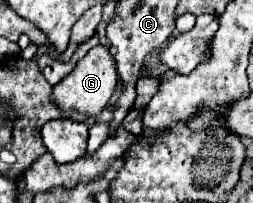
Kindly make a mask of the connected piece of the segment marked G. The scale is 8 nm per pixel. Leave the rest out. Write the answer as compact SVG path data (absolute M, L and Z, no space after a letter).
M95 46L87 52L87 56L83 60L79 60L75 64L75 68L57 86L53 86L53 100L57 100L57 106L65 114L71 114L73 110L77 110L83 116L93 118L109 104L109 98L113 96L117 80L119 80L117 62L115 62L115 56L111 52L111 48Z

